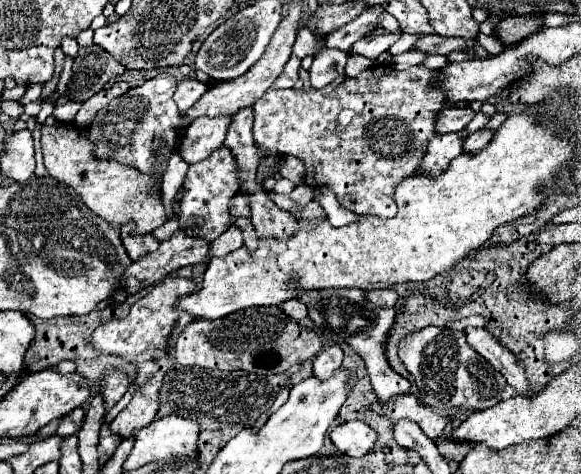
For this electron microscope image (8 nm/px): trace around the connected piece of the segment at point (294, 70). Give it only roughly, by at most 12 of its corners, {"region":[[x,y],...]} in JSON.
{"region":[[291,56],[273,82],[275,88],[293,88],[301,60]]}

